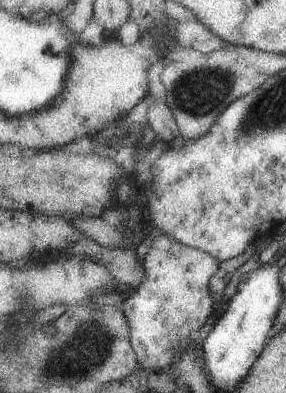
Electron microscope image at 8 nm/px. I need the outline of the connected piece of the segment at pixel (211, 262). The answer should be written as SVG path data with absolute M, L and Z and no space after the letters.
M162 233L156 236L142 265L145 279L132 295L120 303L130 326L130 344L136 352L141 372L148 368L168 371L186 352L195 332L214 310L211 280L219 270L219 260L200 249L186 246Z

